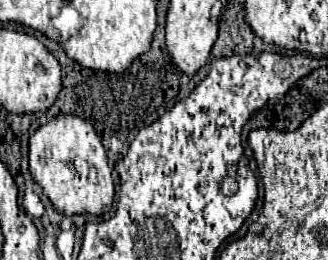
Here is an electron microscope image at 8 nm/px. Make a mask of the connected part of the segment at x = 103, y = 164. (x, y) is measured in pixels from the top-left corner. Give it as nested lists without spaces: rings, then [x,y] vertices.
[[[57,115],[41,125],[29,139],[29,169],[59,213],[99,215],[111,209],[115,195],[111,165],[99,135],[83,117]]]

